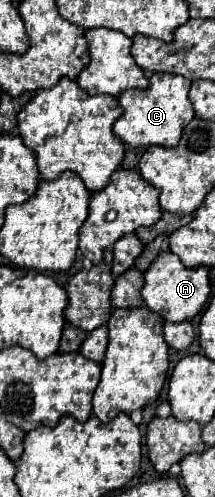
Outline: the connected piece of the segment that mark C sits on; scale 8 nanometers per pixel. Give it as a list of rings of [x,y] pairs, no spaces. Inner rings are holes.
[[[152,74],[150,86],[144,90],[124,90],[118,96],[118,104],[122,106],[120,118],[114,122],[112,130],[114,134],[130,144],[130,146],[176,146],[184,126],[194,118],[192,104],[188,100],[188,90],[190,90],[190,80],[178,74]]]

